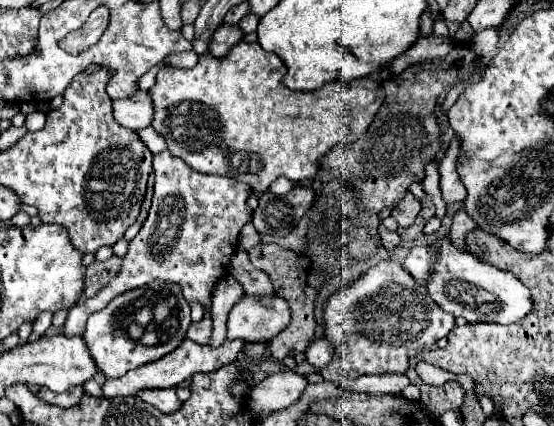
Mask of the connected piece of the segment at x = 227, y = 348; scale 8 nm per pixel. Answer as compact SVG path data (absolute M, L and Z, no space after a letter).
M183 339L183 343L173 351L167 353L165 357L149 363L149 365L141 365L129 373L125 373L121 379L113 379L113 381L105 381L103 383L103 397L127 397L127 395L135 395L141 389L165 389L165 387L177 387L179 383L191 379L195 373L213 373L219 367L233 363L239 355L239 351L243 349L245 341L225 341L219 347L211 347L211 345L199 345L191 339Z

